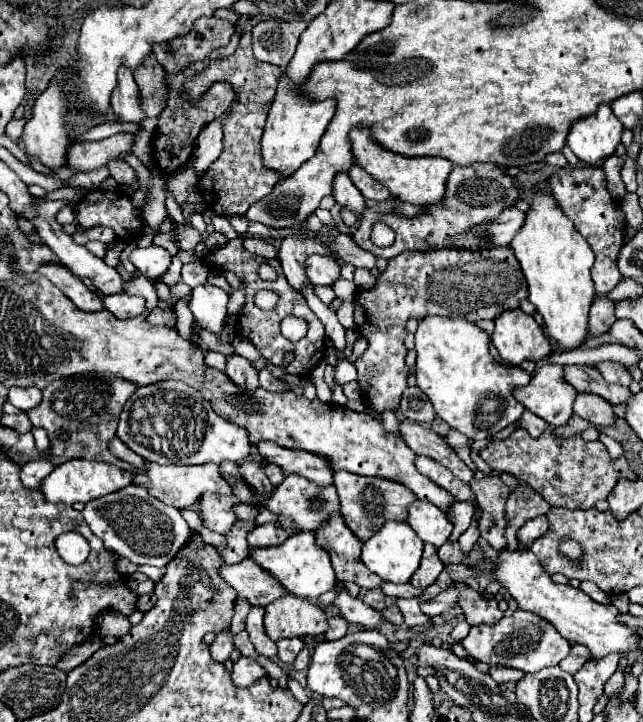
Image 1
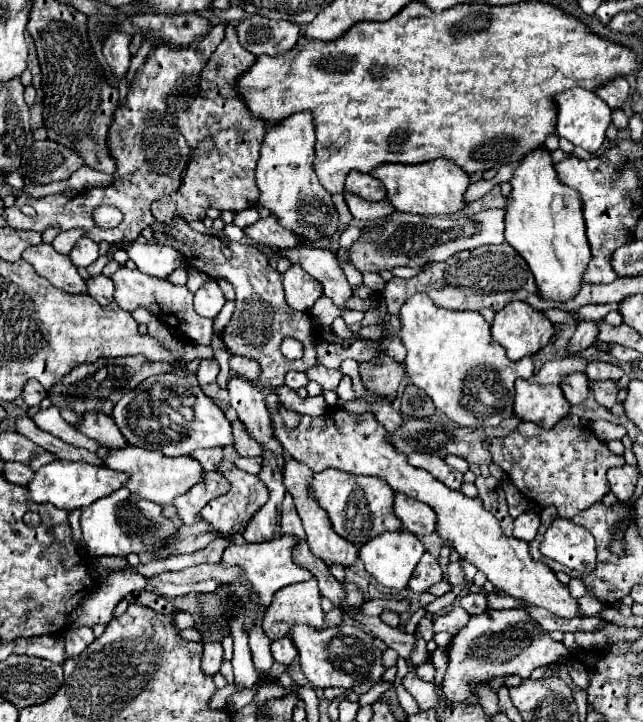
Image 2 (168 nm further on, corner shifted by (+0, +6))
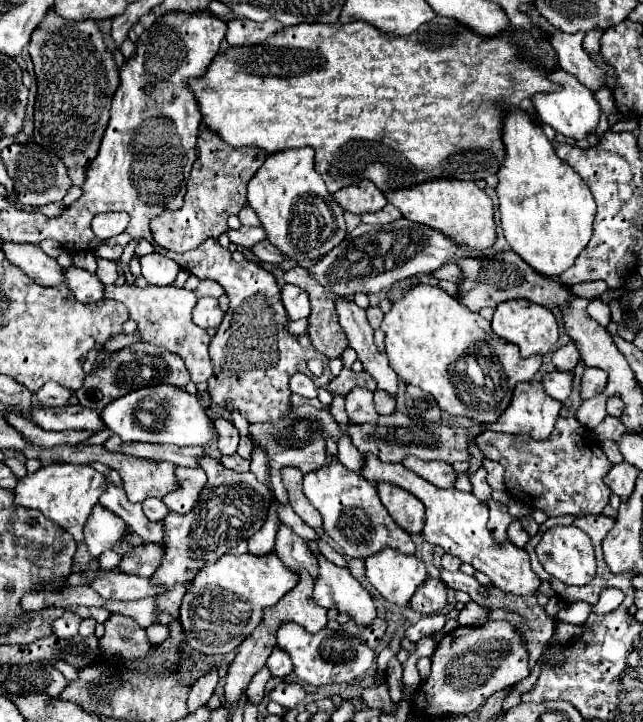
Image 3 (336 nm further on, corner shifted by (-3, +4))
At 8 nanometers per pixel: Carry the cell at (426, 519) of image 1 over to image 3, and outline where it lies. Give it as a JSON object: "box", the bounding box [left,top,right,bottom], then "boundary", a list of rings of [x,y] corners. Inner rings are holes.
{"box":[375,482,425,534],"boundary":[[[377,482],[375,484],[381,502],[393,516],[393,520],[409,534],[419,534],[423,520],[425,520],[425,506],[407,490],[401,486],[393,486],[389,482]]]}

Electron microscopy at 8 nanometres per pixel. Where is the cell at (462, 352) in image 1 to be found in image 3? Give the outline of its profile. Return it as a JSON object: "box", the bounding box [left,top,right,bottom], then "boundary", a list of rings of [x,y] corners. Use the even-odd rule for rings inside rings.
{"box":[381,284,543,424],"boundary":[[[417,284],[399,300],[391,302],[391,310],[383,316],[381,330],[385,332],[385,350],[389,356],[389,366],[399,374],[399,378],[431,394],[441,410],[453,416],[473,418],[477,424],[489,424],[493,422],[493,418],[501,416],[505,412],[505,406],[509,406],[513,386],[517,382],[529,382],[541,368],[543,356],[533,354],[529,358],[521,358],[519,348],[499,338],[491,330],[489,320],[485,320],[477,312],[471,312],[467,306],[457,302],[439,286]]]}

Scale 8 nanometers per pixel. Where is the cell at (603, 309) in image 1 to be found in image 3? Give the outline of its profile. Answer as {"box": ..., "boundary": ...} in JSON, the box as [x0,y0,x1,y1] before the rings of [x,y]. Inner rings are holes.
{"box":[553,342,579,372],"boundary":[[[569,342],[567,346],[561,346],[555,354],[553,354],[553,366],[561,372],[571,372],[579,362],[579,354],[577,354],[577,346],[573,346],[573,342]]]}

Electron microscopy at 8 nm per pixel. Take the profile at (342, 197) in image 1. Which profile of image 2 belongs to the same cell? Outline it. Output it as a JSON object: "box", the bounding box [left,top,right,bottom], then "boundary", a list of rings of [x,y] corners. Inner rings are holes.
{"box":[342,190,392,222],"boundary":[[[346,190],[342,194],[344,194],[344,200],[346,200],[346,204],[348,204],[348,208],[350,208],[350,212],[352,212],[352,216],[356,220],[362,220],[362,222],[366,222],[366,220],[378,220],[382,216],[392,214],[390,204],[386,204],[386,202],[382,206],[380,202],[362,200],[360,196],[354,196],[352,192],[346,192]]]}

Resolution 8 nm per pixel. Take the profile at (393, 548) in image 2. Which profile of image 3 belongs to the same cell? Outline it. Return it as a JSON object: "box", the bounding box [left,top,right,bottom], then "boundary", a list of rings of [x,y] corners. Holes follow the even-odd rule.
{"box":[365,550,427,606],"boundary":[[[381,550],[365,560],[367,580],[391,604],[407,606],[417,588],[427,580],[425,564],[417,556],[397,554],[397,550]]]}

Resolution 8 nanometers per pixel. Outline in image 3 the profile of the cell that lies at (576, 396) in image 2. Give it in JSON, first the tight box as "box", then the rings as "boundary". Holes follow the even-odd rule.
{"box":[543,370,573,402],"boundary":[[[559,370],[549,372],[549,374],[543,378],[545,392],[547,392],[551,398],[559,400],[559,402],[563,402],[563,400],[569,396],[569,392],[571,392],[571,382],[573,382],[573,374],[571,374],[571,372],[559,372]]]}

